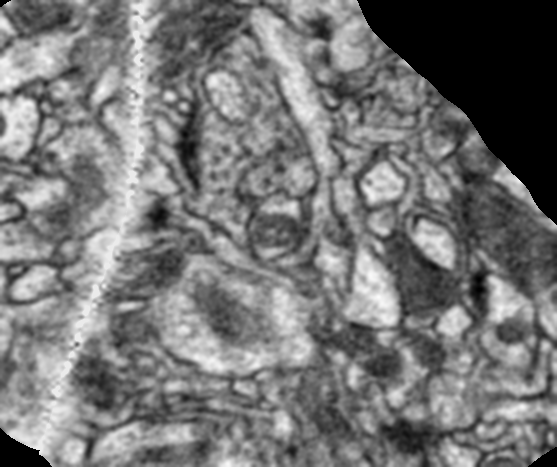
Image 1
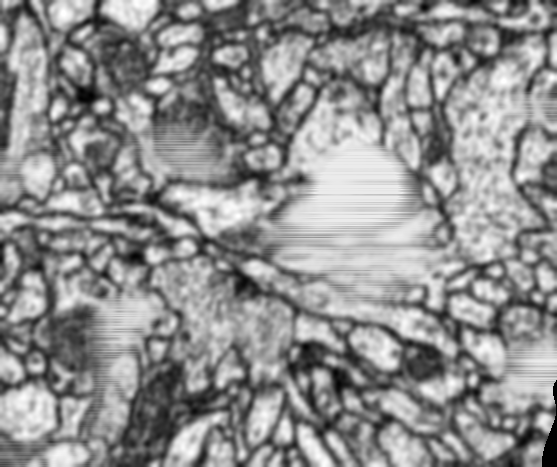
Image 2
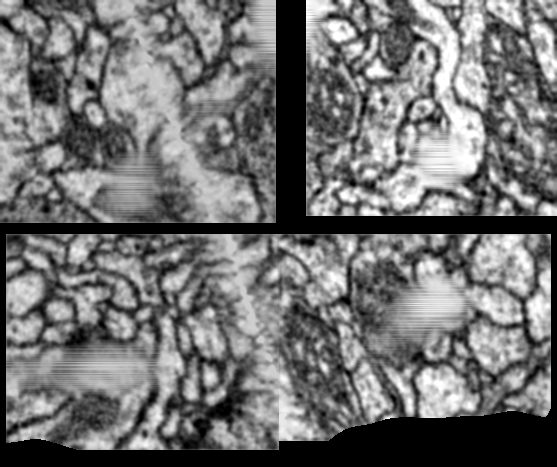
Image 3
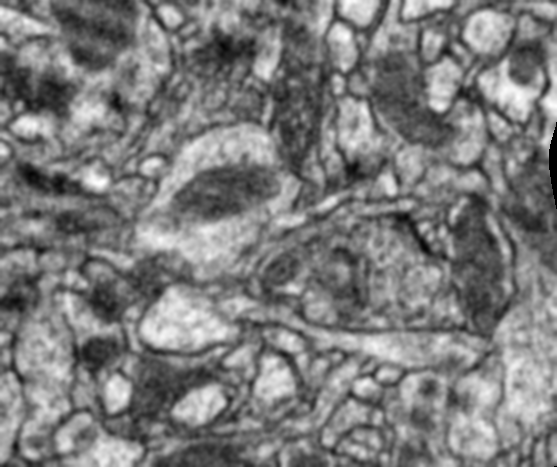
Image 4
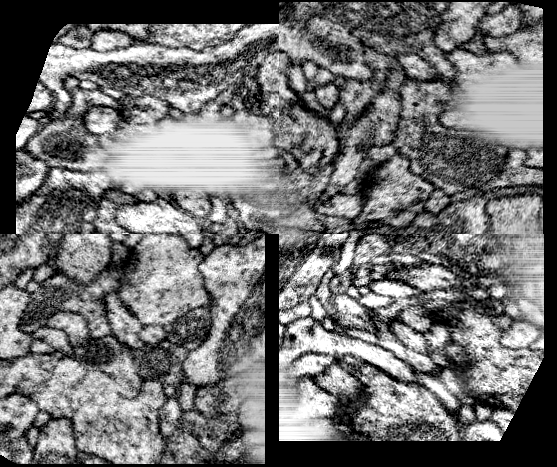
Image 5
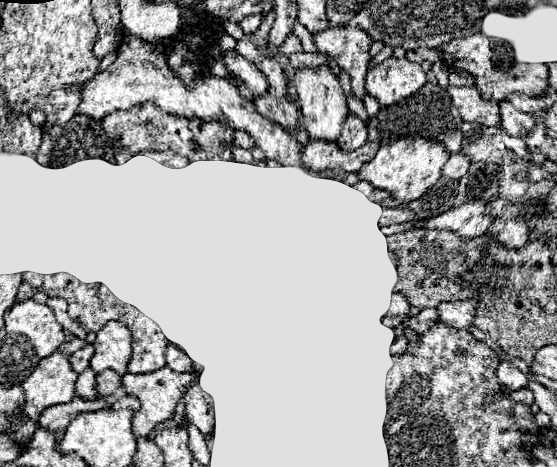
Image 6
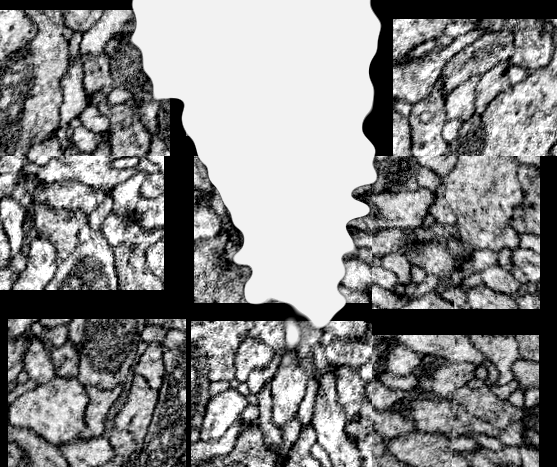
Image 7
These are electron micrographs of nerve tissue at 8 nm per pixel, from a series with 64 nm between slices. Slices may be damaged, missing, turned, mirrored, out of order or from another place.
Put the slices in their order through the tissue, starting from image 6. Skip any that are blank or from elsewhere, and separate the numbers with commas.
6, 1, 4, 5, 3, 7, 2

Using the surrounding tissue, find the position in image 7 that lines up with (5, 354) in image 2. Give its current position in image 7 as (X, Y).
(37, 355)

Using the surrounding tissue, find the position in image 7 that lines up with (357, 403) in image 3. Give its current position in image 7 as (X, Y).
(154, 420)

